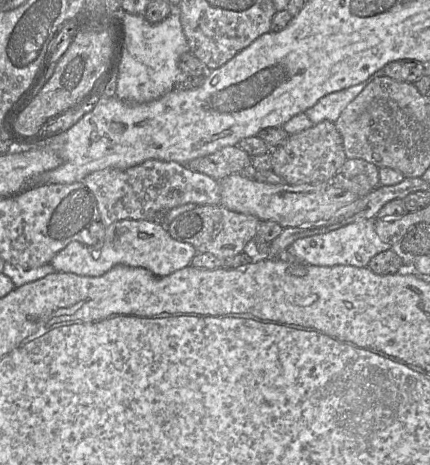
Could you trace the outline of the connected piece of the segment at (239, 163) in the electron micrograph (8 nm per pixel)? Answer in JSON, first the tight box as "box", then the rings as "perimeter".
{"box":[186,146,252,181],"perimeter":[[[225,146],[216,152],[195,158],[186,166],[220,181],[224,177],[240,173],[251,164],[252,157],[238,146]]]}

